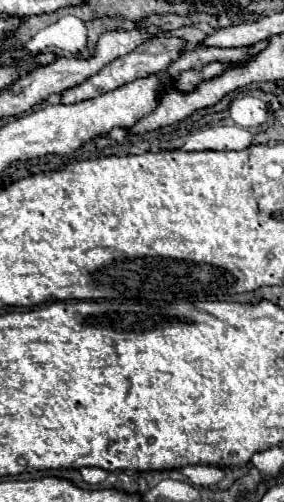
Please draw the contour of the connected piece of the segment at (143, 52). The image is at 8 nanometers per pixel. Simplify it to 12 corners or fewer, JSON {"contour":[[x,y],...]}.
{"contour":[[155,36],[109,62],[83,84],[65,90],[61,104],[167,70],[185,50],[177,36]]}

